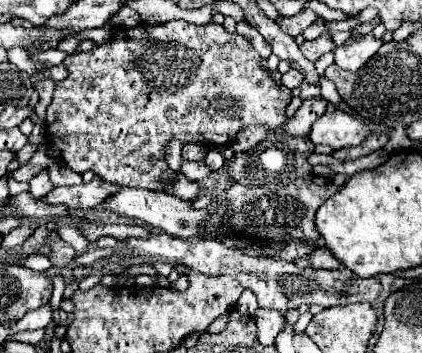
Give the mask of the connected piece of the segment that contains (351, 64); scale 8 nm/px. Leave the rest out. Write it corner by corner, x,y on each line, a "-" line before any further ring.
371,34
347,40
339,48
335,48
335,52
333,52
335,54
335,64
343,70
357,72
381,48
381,44
383,42
373,38

